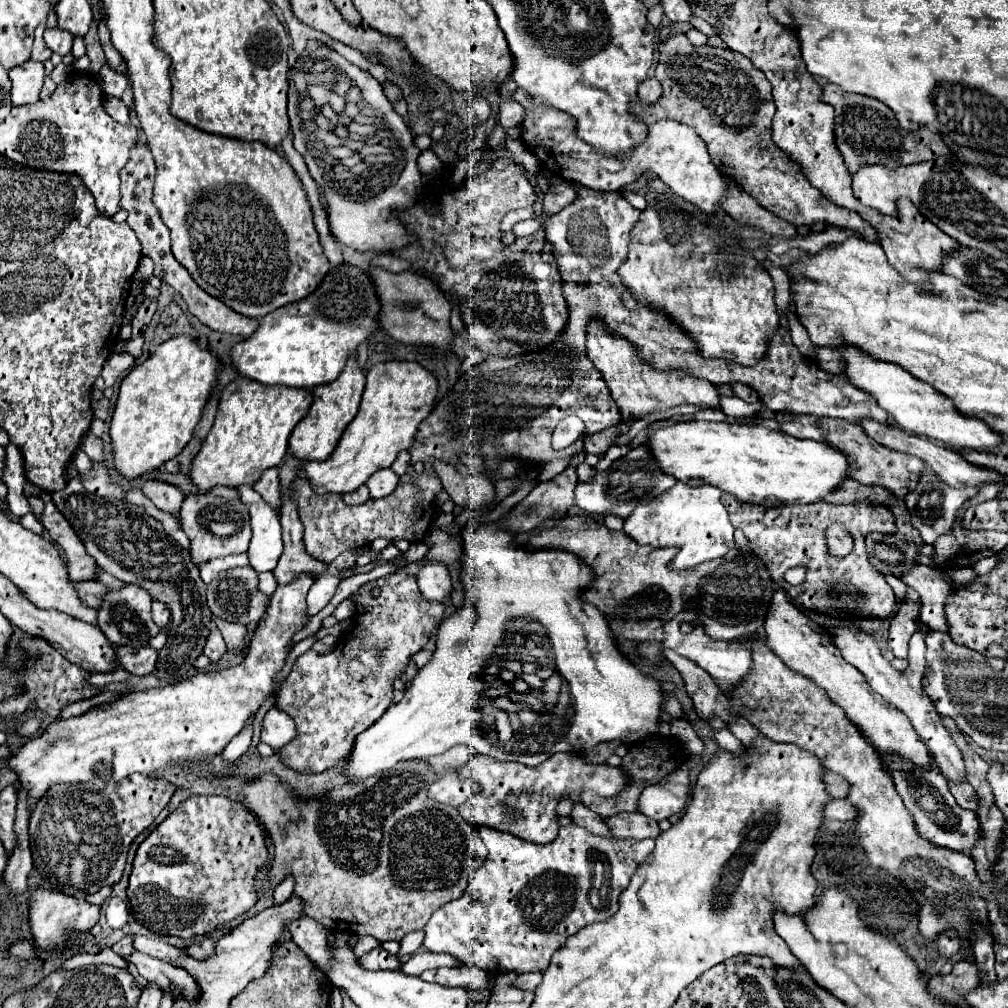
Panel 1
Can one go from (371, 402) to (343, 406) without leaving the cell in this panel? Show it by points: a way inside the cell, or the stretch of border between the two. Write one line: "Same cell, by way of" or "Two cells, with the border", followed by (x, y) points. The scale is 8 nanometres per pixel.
Two cells, with the border (306, 461), (325, 461), (333, 453), (339, 438), (343, 435), (343, 430), (347, 428), (349, 422), (357, 415), (365, 389), (366, 370)

